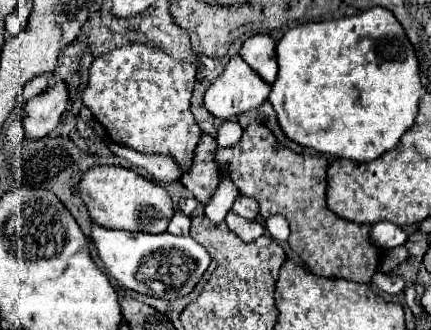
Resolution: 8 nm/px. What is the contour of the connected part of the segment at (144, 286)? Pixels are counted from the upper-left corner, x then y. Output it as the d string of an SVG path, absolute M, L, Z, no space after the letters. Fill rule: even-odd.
M92 223L90 237L104 267L120 285L156 299L170 301L188 295L210 265L208 251L192 237L176 237L172 233L132 233L120 229L106 229L96 223Z

